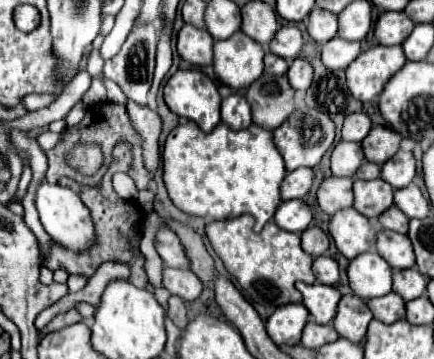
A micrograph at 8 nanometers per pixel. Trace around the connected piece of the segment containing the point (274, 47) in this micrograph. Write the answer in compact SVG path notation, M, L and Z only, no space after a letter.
M283 26L283 28L277 30L275 38L271 40L269 52L273 52L273 54L285 58L287 62L291 62L301 52L301 46L303 46L303 36L301 36L299 28L295 28L295 26Z

